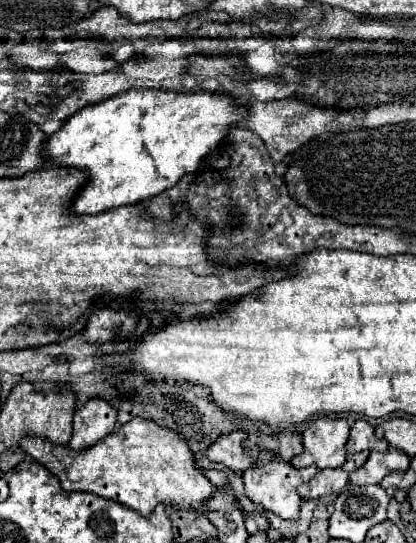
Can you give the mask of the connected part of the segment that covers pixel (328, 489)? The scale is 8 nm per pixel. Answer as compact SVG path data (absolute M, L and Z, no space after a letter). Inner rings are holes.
M323 469L323 471L317 471L317 475L299 485L299 495L301 499L315 499L315 497L321 497L321 495L329 495L329 493L337 493L339 489L333 489L333 469Z

